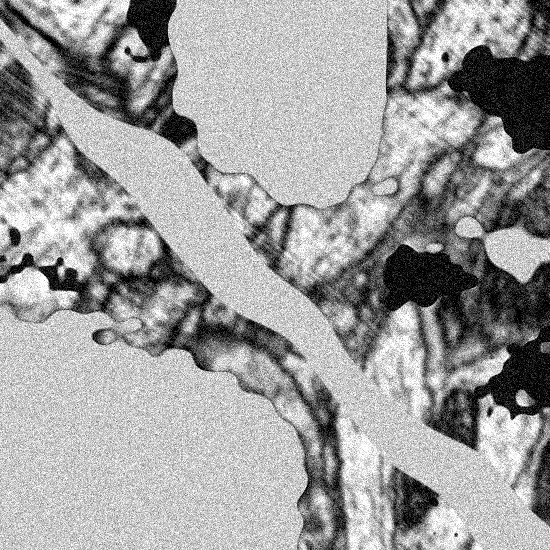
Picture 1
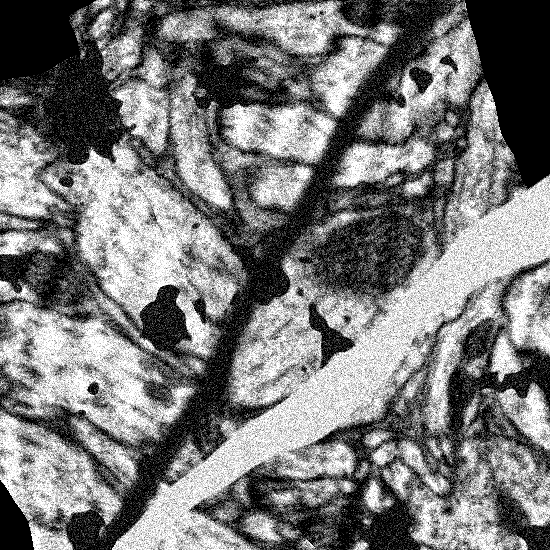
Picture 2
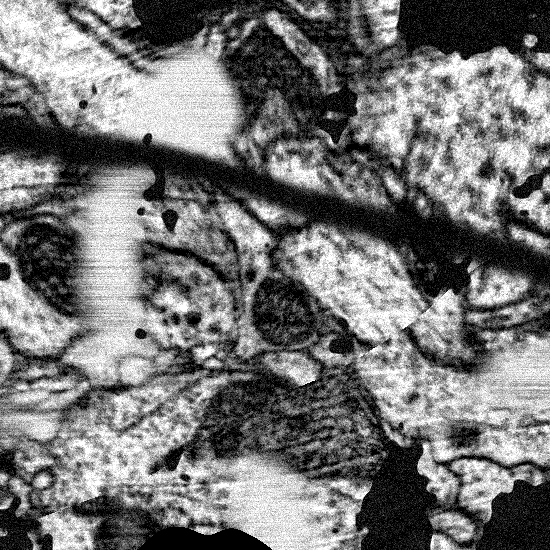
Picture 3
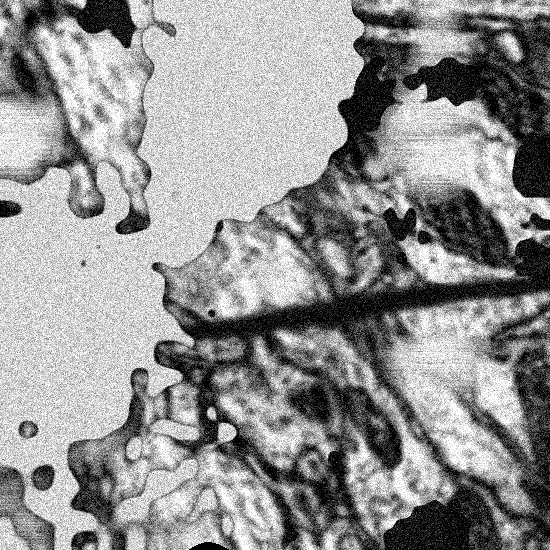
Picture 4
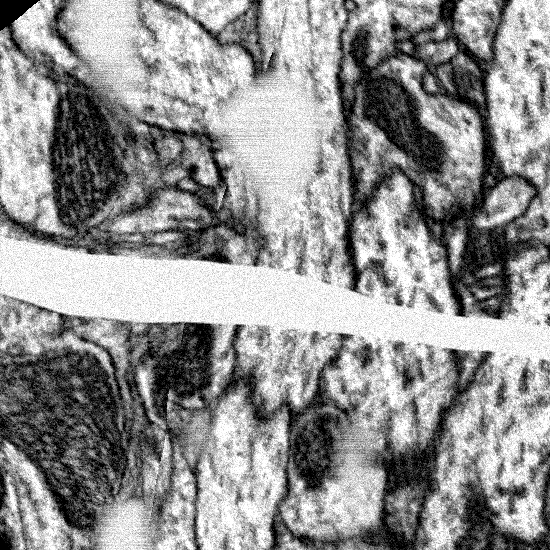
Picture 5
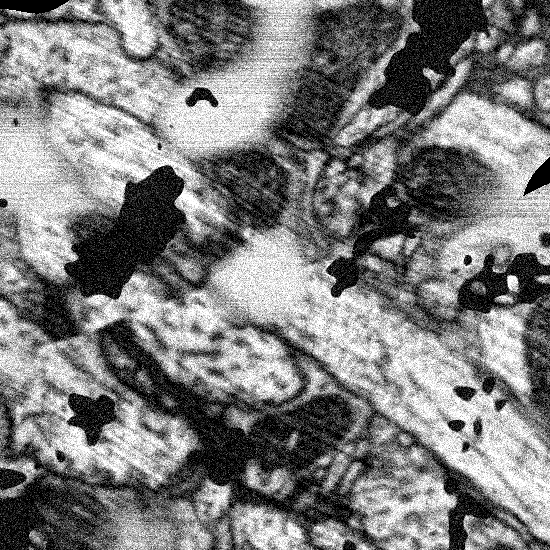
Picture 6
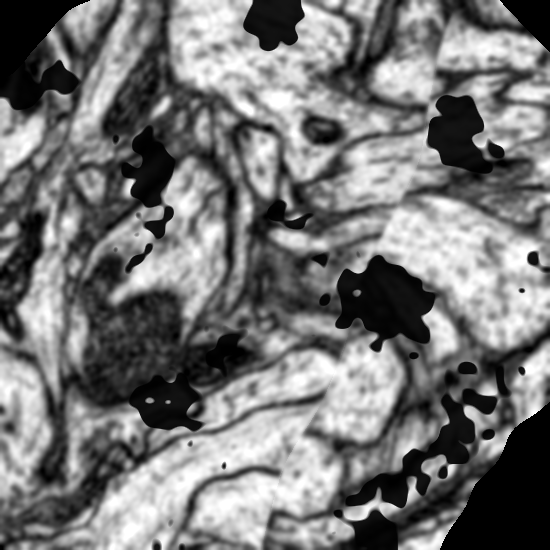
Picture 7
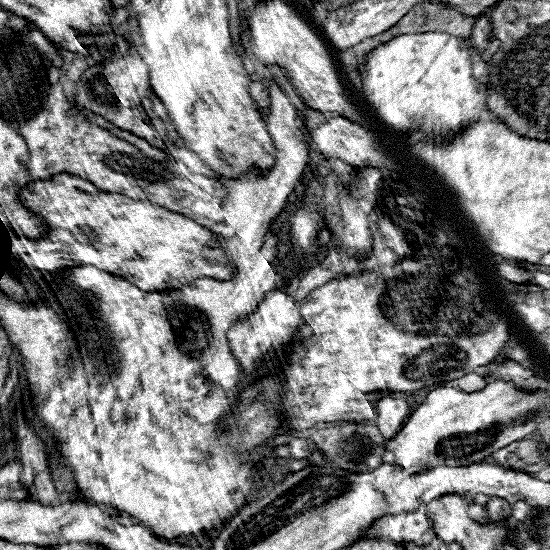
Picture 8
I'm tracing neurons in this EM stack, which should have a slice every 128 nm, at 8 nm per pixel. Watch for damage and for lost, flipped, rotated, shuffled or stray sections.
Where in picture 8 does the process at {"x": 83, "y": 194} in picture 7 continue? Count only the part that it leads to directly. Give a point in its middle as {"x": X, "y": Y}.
{"x": 393, "y": 412}

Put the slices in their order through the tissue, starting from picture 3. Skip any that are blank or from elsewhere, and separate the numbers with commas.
3, 6, 5, 4, 1, 2, 7, 8

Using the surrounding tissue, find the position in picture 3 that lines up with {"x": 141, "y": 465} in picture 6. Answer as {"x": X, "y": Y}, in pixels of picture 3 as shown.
{"x": 446, "y": 76}

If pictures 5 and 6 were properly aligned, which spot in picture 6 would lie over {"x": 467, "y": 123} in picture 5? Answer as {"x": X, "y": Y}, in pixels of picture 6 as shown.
{"x": 274, "y": 482}

